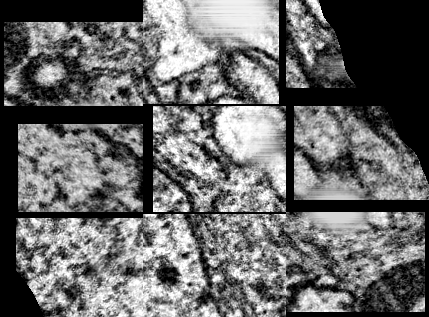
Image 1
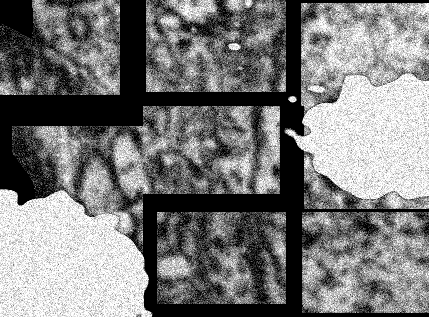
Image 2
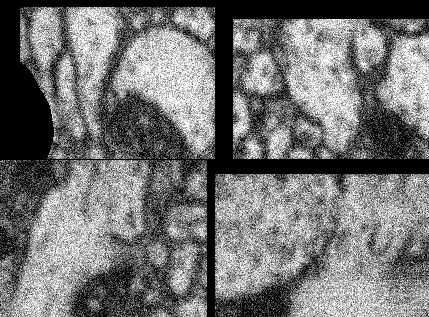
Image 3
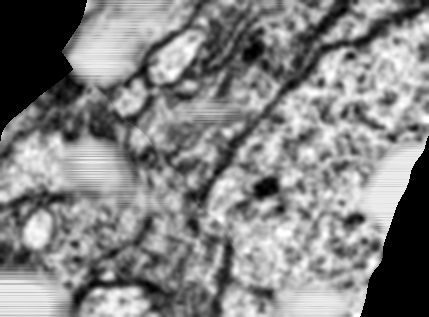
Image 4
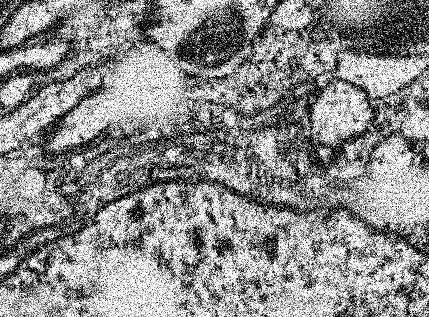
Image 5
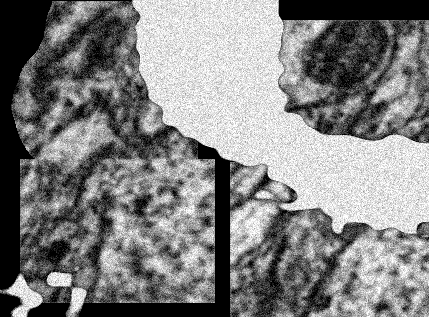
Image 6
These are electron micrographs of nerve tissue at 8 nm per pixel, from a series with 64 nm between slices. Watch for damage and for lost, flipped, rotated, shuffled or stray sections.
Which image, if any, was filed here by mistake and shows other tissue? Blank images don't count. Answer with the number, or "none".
3

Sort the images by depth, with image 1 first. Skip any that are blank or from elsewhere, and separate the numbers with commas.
1, 2, 4, 5, 6

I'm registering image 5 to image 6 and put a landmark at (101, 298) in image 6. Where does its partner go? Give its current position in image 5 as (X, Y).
(318, 227)

